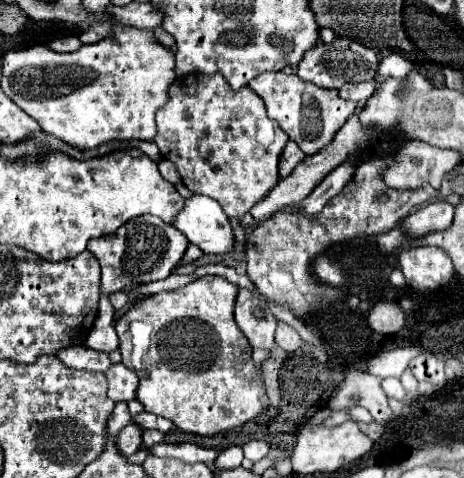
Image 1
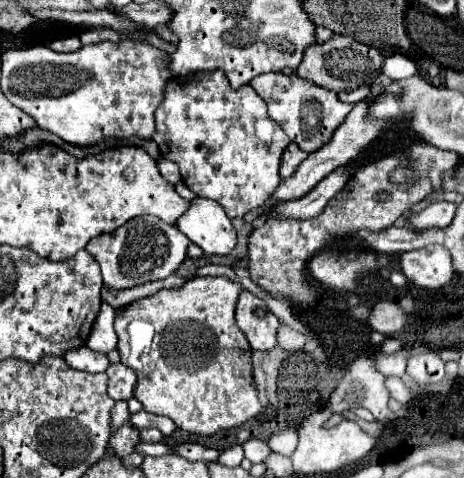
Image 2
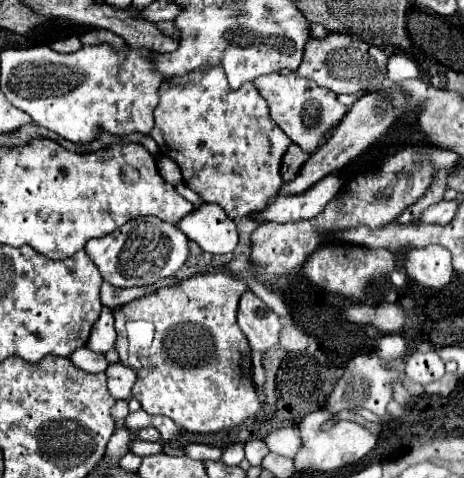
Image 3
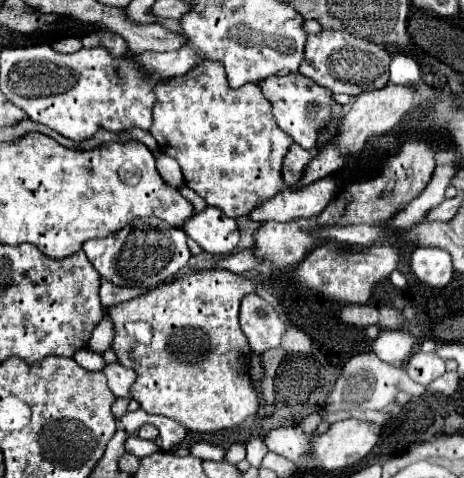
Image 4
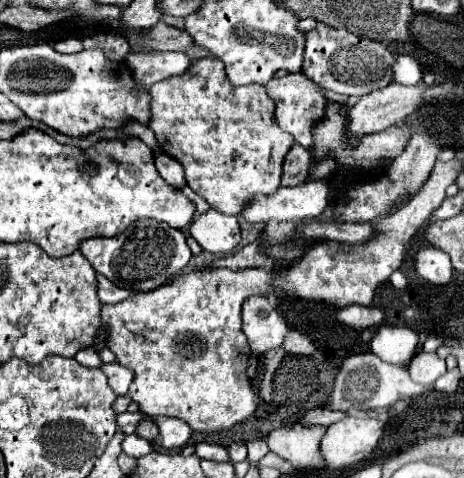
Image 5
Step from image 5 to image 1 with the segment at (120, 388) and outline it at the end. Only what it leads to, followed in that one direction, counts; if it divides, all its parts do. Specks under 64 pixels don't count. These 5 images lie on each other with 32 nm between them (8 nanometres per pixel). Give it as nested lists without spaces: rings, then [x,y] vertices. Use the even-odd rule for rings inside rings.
[[[112,364],[106,370],[108,378],[108,398],[114,402],[130,402],[136,398],[138,376],[134,370],[126,368],[124,364]]]

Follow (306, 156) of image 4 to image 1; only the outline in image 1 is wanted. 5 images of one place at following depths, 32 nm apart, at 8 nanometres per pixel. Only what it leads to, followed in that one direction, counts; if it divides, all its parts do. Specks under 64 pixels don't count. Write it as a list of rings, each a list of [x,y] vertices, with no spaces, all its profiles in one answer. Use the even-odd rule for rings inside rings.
[[[292,140],[286,144],[282,156],[280,156],[280,176],[288,176],[302,160],[304,160],[304,152],[300,152],[300,148],[296,148],[296,144],[292,144]]]

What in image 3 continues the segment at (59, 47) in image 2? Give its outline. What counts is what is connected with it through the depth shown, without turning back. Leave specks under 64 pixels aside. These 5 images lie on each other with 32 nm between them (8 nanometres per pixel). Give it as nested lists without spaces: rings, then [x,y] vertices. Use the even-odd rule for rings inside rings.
[[[70,36],[70,38],[64,38],[64,40],[58,40],[52,44],[52,48],[56,52],[76,52],[82,48],[82,42],[76,38],[76,36]]]

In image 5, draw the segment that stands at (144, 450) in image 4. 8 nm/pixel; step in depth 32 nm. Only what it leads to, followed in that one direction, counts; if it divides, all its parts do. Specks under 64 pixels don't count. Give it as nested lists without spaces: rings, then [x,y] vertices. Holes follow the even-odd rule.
[[[130,434],[124,438],[122,442],[122,450],[128,454],[128,456],[134,456],[134,458],[142,458],[146,456],[148,452],[154,452],[154,444],[136,436],[136,434]]]

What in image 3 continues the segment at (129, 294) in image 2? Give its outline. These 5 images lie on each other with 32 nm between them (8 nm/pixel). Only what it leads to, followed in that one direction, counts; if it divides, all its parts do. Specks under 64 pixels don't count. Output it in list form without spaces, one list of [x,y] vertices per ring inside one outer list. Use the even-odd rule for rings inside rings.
[[[108,282],[102,284],[102,304],[108,304],[108,306],[122,306],[122,304],[128,304],[140,296],[146,296],[146,294],[152,294],[156,292],[158,286],[152,284],[152,286],[140,286],[140,288],[126,288],[126,290],[120,290],[120,288],[114,288],[110,286]]]

